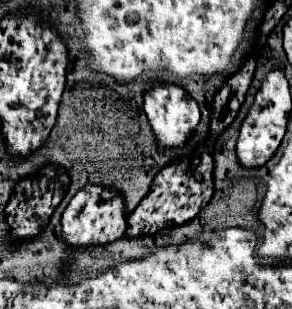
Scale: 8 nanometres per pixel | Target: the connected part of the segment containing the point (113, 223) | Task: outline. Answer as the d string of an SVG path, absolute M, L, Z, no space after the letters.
M86 186L82 188L68 204L62 214L62 236L70 250L104 246L124 236L126 232L126 210L122 196L116 190L108 190L102 186Z

